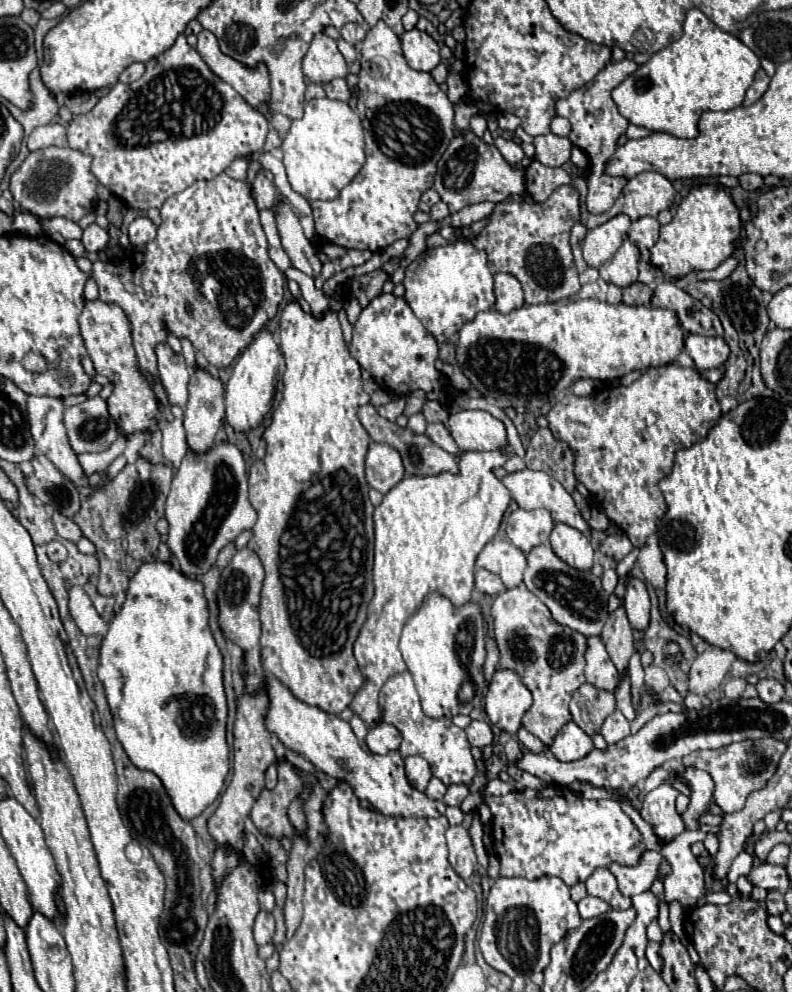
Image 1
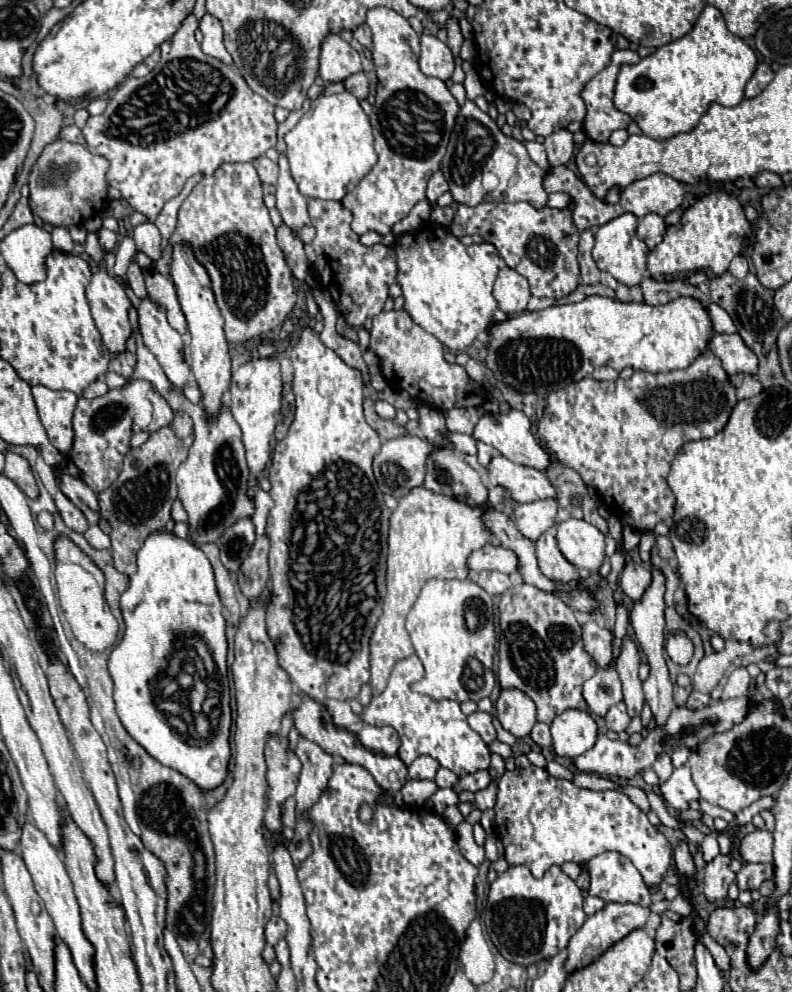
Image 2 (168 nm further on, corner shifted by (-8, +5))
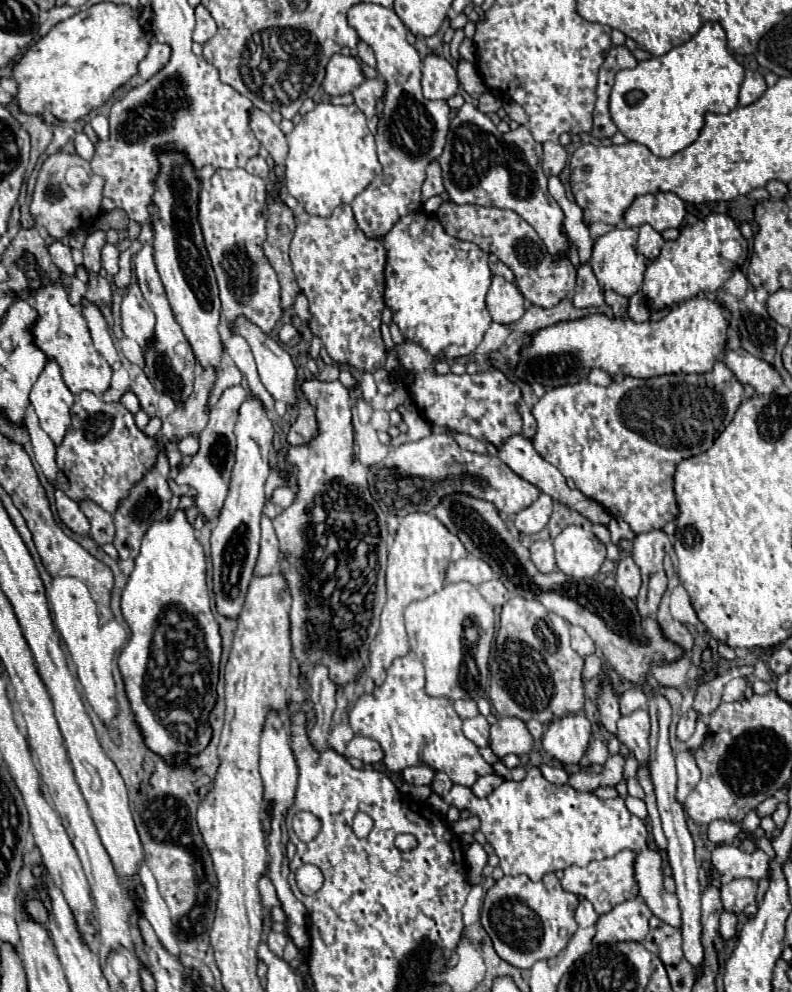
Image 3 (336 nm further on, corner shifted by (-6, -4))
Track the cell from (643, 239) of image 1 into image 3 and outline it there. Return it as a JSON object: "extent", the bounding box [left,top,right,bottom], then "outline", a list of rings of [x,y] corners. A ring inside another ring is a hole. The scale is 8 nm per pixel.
{"extent":[637,225,665,259],"outline":[[[651,225],[639,227],[639,239],[637,239],[637,251],[643,253],[647,259],[655,259],[661,253],[665,239],[659,231],[655,231]]]}

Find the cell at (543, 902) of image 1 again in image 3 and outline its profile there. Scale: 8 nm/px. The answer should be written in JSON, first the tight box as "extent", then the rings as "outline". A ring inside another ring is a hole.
{"extent":[481,873,577,969],"outline":[[[555,873],[533,883],[527,875],[503,877],[485,895],[481,907],[481,925],[489,933],[495,953],[519,969],[531,969],[541,959],[551,959],[565,949],[577,931],[575,909],[577,895],[565,891]]]}

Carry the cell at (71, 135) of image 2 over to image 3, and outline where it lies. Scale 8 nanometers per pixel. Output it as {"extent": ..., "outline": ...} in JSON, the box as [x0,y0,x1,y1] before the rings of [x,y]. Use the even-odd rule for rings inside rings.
{"extent":[73,133,95,161],"outline":[[[77,133],[75,139],[73,139],[73,143],[75,143],[75,149],[77,149],[77,155],[81,155],[85,161],[91,161],[95,147],[93,147],[93,143],[87,139],[87,135],[85,135],[85,133]]]}

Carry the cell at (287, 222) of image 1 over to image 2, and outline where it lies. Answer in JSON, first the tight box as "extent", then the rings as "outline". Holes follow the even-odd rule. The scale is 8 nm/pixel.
{"extent":[277,154,315,244],"outline":[[[279,154],[279,180],[277,180],[277,208],[283,216],[283,222],[291,226],[303,244],[309,244],[315,238],[315,230],[309,224],[307,198],[299,192],[295,180],[289,172],[289,162],[285,154]]]}

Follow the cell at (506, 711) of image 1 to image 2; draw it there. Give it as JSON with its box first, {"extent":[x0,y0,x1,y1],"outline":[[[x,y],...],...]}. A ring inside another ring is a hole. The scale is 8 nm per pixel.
{"extent":[495,690,537,738],"outline":[[[501,690],[495,708],[501,726],[515,738],[525,738],[531,732],[533,724],[537,722],[535,704],[521,690]]]}

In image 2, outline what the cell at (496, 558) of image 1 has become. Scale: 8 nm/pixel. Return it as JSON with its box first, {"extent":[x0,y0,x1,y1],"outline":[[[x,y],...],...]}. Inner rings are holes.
{"extent":[467,544,517,574],"outline":[[[485,544],[483,548],[475,550],[469,558],[467,558],[467,566],[471,570],[471,574],[479,574],[481,570],[499,570],[505,574],[513,574],[517,572],[517,556],[507,550],[507,548],[495,548],[491,544]]]}

